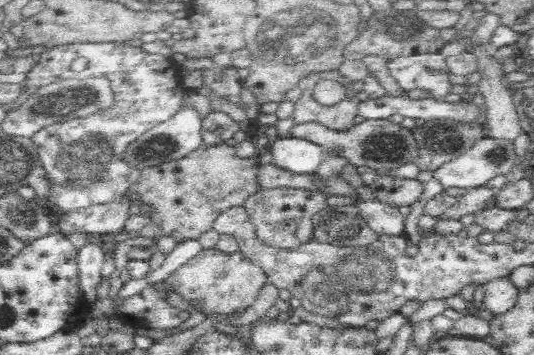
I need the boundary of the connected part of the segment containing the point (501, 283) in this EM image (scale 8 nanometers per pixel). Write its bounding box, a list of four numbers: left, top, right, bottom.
[478,277,517,317]

